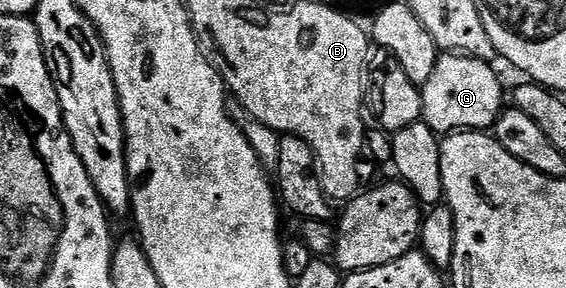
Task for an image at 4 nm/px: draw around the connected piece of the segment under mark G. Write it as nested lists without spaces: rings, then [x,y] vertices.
[[[442,54],[422,89],[422,120],[433,132],[449,134],[467,130],[490,130],[504,111],[502,84],[494,73],[495,65],[475,56]]]

